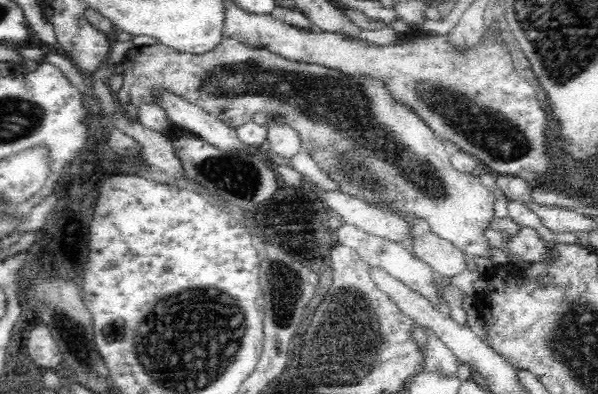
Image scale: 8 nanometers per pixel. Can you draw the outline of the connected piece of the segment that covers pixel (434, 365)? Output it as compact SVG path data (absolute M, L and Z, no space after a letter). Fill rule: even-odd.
M429 326L420 328L424 334L424 362L425 369L439 369L448 375L455 375L458 369L458 358L451 348L443 343L443 339Z

